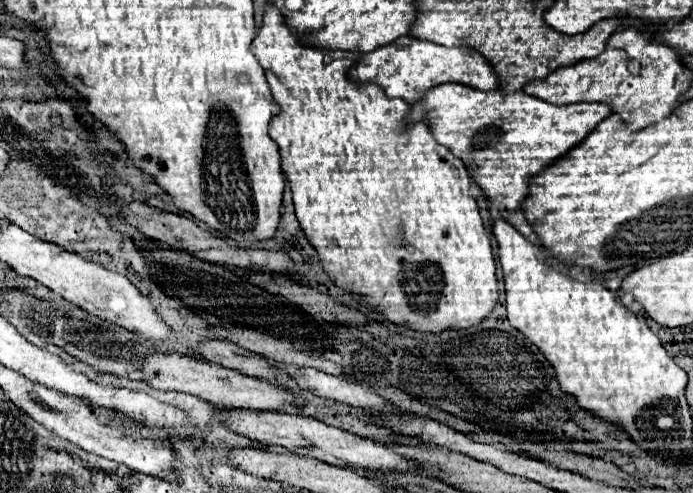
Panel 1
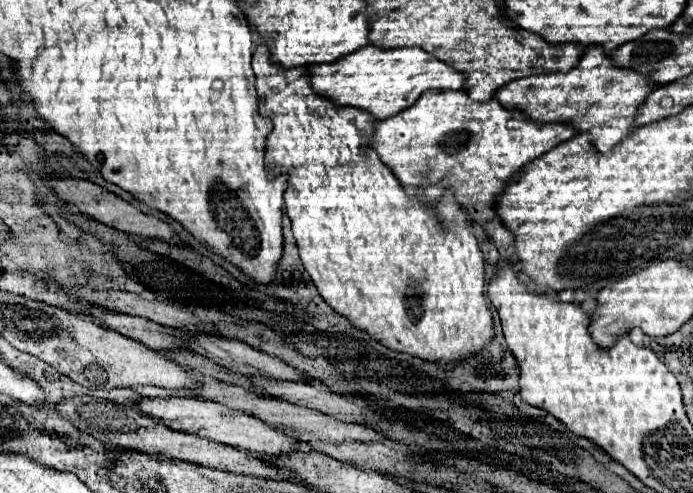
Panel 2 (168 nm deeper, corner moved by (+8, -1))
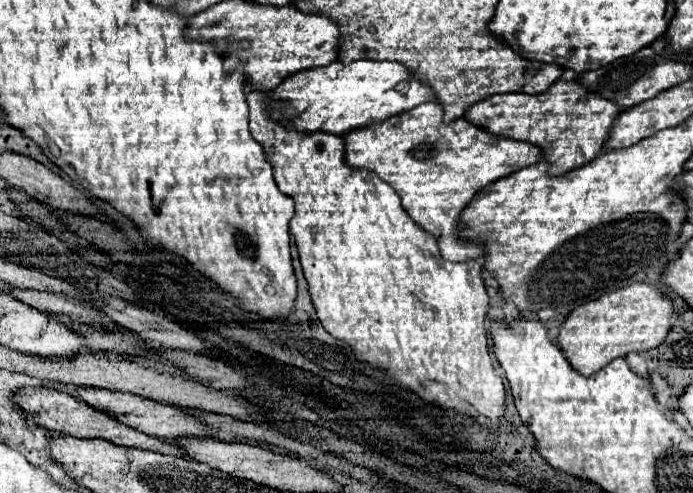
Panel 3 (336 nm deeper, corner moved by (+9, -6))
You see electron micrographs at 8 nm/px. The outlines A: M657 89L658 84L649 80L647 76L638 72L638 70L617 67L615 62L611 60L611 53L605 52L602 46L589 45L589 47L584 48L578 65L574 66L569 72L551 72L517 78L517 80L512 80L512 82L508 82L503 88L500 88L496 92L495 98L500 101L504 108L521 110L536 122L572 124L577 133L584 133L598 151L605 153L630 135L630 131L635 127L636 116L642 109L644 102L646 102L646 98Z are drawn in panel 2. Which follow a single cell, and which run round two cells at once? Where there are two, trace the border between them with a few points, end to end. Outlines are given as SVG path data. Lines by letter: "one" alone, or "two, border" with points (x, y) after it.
A: one

